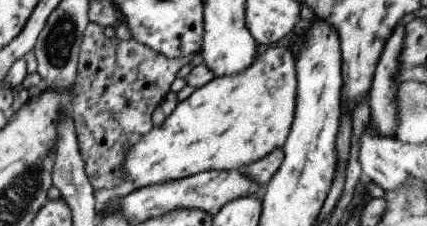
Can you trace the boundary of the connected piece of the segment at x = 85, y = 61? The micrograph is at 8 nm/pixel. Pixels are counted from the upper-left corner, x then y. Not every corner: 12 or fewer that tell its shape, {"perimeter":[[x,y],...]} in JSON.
{"perimeter":[[88,23],[71,114],[95,190],[191,55],[172,59]]}

